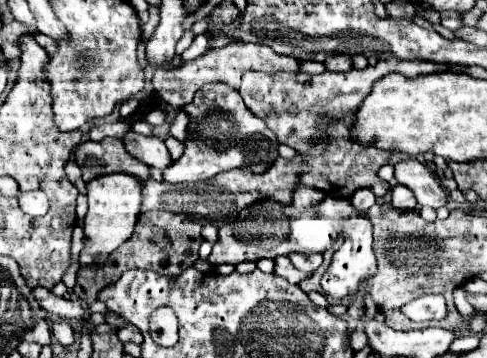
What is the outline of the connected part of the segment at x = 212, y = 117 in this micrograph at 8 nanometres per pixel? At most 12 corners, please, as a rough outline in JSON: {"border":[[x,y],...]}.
{"border":[[228,83],[184,109],[188,147],[164,183],[198,183],[280,157],[276,135]]}

